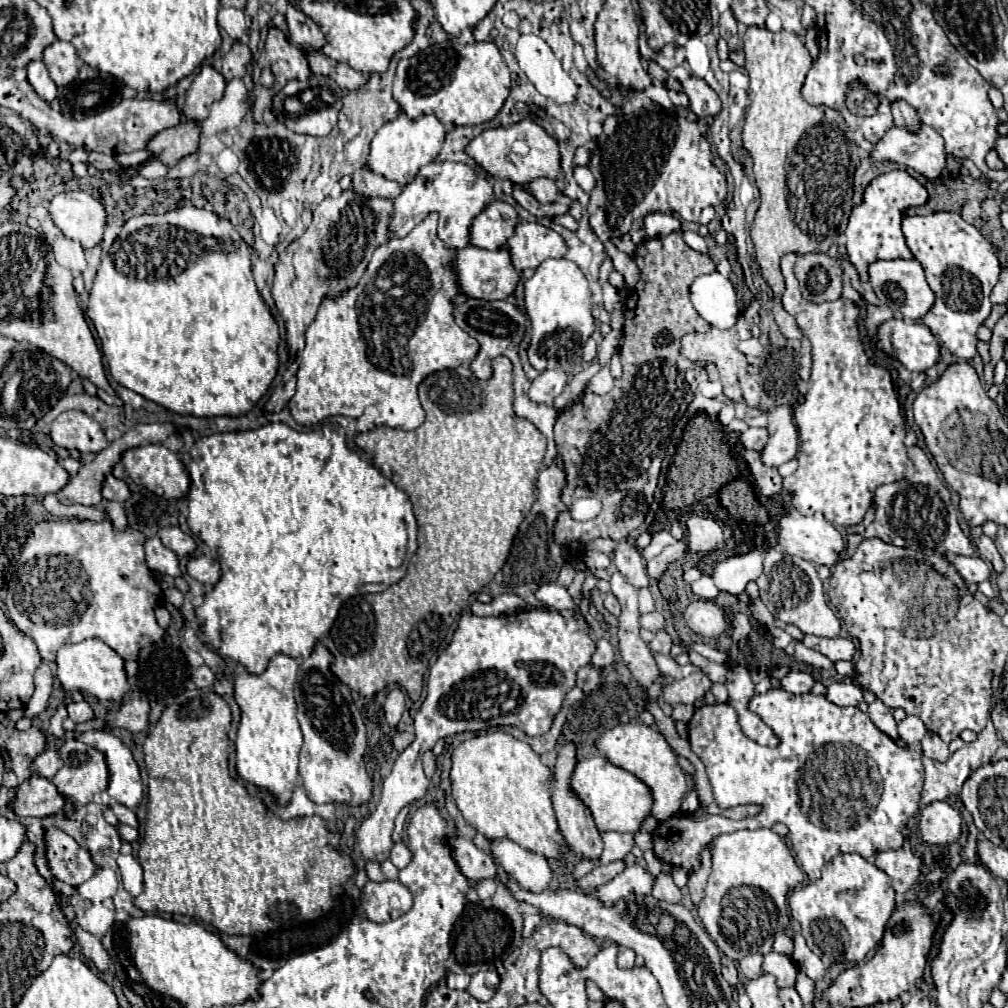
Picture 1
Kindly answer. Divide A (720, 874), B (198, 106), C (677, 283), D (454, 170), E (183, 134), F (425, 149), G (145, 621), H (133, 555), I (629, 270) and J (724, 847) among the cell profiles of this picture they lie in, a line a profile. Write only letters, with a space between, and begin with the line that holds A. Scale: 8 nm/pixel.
A J
B
C
D
E
F
G H
I

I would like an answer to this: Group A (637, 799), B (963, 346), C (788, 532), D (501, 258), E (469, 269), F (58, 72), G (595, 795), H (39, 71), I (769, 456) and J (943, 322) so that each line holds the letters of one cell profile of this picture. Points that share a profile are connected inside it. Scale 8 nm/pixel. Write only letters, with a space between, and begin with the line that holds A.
A G
B J
C
D E
F
H
I

